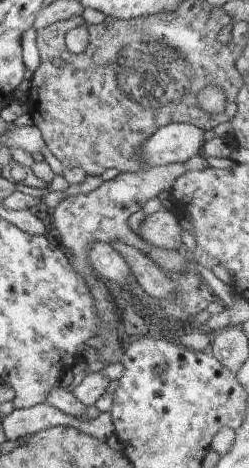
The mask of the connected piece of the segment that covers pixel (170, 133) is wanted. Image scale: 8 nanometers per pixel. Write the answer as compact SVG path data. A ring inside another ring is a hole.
M175 123L157 129L139 149L146 168L186 162L202 154L205 133L191 123Z

